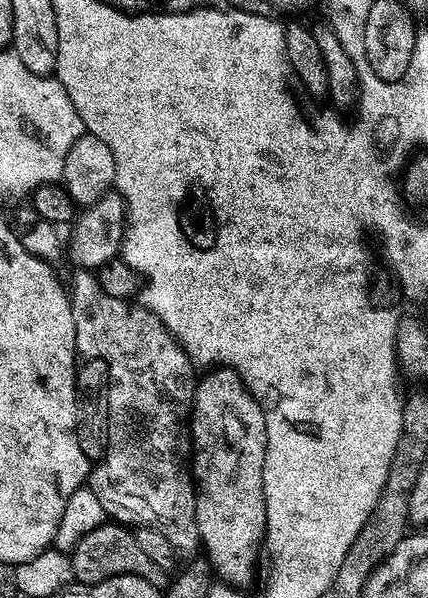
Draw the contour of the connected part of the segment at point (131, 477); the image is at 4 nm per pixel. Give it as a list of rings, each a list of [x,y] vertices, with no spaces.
[[[76,269],[75,275],[71,278],[71,286],[69,297],[71,300],[71,311],[73,312],[73,328],[75,329],[75,349],[80,355],[83,354],[88,360],[96,358],[104,358],[111,361],[113,372],[115,373],[115,386],[111,389],[111,438],[107,441],[107,445],[101,457],[94,463],[93,469],[89,475],[89,489],[92,493],[103,502],[108,511],[124,510],[131,518],[136,518],[139,524],[150,524],[152,527],[158,527],[162,535],[169,540],[175,549],[176,555],[195,556],[200,553],[201,543],[199,540],[199,529],[197,528],[197,512],[195,511],[195,479],[191,472],[191,406],[195,402],[195,383],[197,381],[196,363],[188,358],[187,353],[183,351],[178,340],[169,333],[165,328],[165,324],[161,324],[161,320],[153,312],[149,312],[141,304],[130,306],[127,298],[117,299],[109,296],[101,288],[98,277],[92,271]]]

